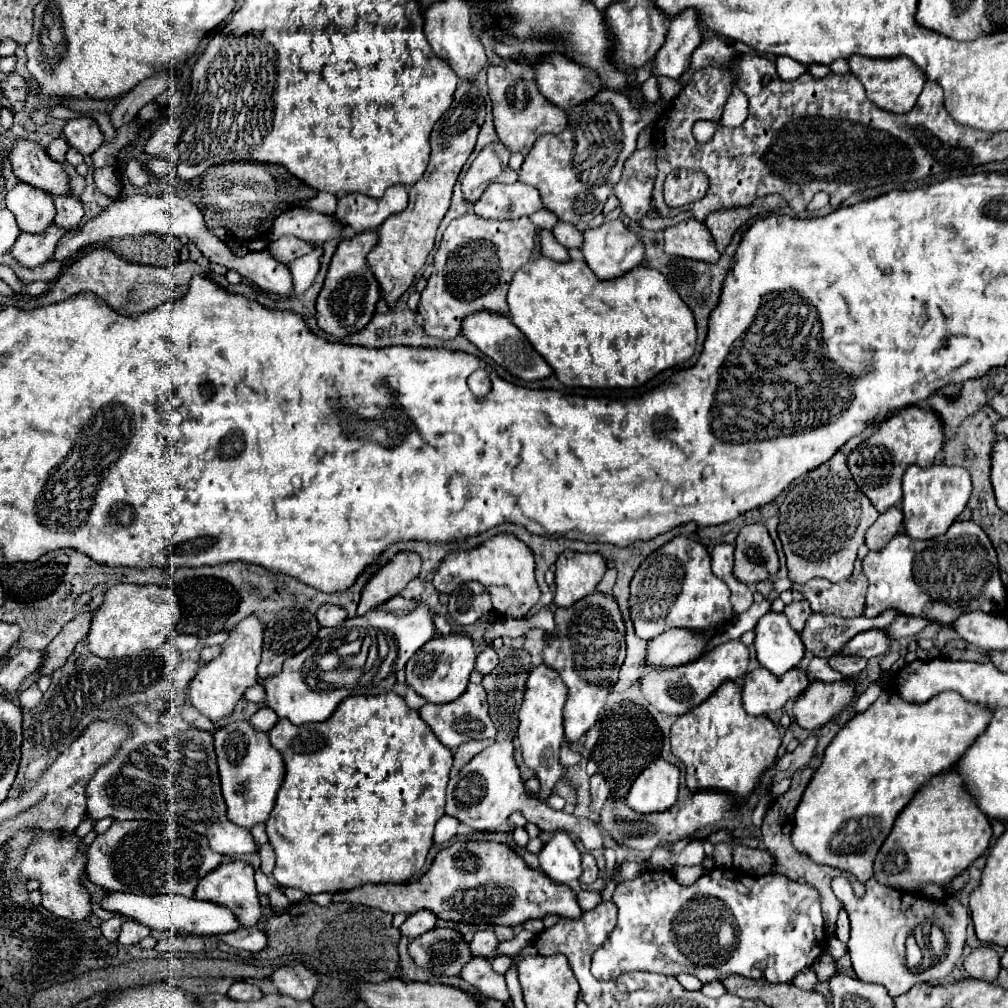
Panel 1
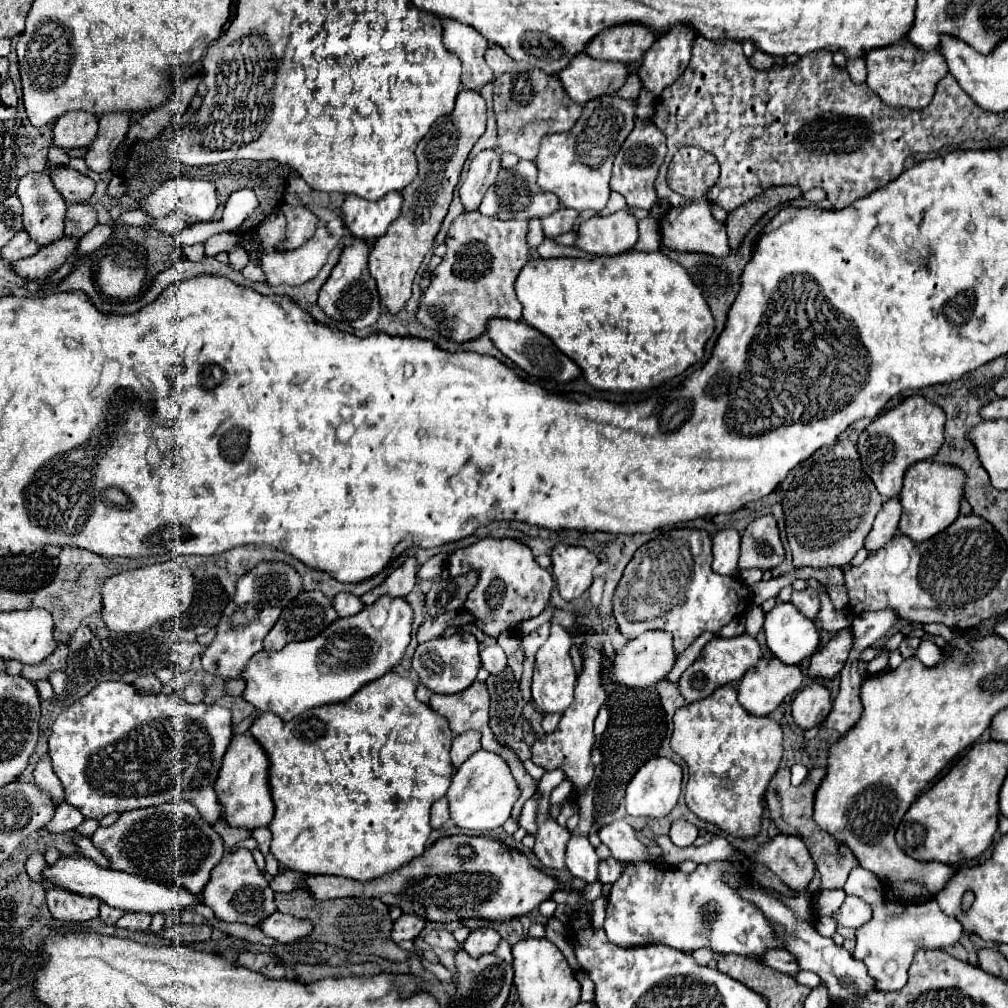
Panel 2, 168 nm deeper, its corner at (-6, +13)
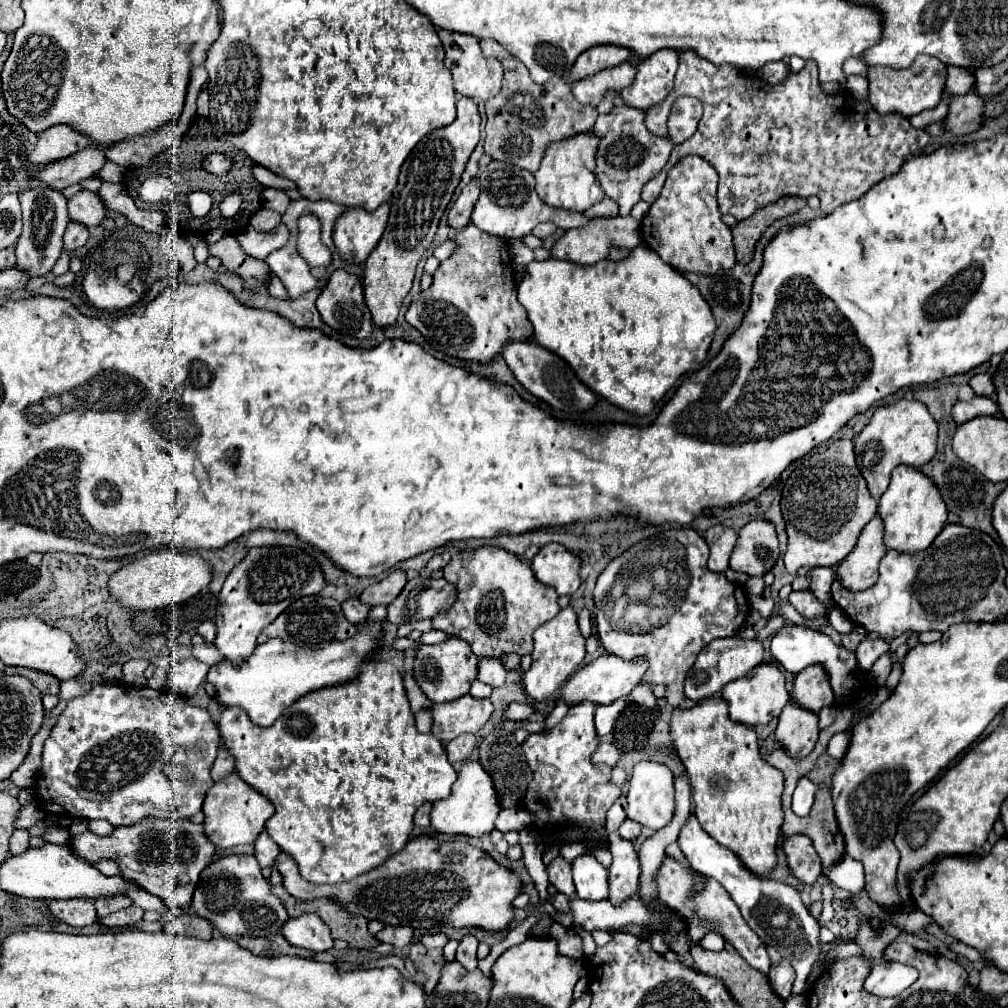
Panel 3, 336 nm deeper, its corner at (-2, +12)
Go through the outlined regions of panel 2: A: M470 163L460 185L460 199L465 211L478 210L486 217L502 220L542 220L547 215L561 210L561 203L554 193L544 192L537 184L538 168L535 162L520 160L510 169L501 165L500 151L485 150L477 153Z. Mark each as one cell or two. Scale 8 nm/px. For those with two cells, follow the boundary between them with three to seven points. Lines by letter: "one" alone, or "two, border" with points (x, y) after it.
A: two, border (503, 168), (485, 191), (478, 209)

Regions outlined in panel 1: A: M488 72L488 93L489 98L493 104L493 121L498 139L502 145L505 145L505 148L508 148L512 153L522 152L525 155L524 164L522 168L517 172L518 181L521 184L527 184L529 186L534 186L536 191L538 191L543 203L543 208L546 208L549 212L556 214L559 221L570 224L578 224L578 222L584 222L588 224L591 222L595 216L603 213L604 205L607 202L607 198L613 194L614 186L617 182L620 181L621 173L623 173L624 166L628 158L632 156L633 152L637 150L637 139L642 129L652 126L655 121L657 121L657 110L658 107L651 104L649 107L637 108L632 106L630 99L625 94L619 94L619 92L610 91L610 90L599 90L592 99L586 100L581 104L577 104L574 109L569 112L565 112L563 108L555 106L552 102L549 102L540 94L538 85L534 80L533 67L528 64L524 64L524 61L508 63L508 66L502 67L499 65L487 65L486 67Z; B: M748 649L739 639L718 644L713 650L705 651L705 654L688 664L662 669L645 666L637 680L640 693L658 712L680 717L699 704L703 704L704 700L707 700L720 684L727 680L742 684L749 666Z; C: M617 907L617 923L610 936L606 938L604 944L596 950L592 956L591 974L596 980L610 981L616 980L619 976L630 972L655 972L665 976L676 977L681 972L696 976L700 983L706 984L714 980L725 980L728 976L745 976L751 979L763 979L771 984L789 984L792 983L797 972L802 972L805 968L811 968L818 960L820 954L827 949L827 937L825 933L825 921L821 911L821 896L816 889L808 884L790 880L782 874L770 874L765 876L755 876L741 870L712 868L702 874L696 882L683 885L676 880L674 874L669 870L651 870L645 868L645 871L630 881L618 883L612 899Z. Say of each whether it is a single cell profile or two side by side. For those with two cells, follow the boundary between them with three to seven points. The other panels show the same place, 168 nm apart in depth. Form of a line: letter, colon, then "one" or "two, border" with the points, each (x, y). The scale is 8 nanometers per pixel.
A: two, border (568, 114), (567, 124), (562, 131), (555, 134), (544, 133), (540, 135), (526, 155)
B: one
C: one

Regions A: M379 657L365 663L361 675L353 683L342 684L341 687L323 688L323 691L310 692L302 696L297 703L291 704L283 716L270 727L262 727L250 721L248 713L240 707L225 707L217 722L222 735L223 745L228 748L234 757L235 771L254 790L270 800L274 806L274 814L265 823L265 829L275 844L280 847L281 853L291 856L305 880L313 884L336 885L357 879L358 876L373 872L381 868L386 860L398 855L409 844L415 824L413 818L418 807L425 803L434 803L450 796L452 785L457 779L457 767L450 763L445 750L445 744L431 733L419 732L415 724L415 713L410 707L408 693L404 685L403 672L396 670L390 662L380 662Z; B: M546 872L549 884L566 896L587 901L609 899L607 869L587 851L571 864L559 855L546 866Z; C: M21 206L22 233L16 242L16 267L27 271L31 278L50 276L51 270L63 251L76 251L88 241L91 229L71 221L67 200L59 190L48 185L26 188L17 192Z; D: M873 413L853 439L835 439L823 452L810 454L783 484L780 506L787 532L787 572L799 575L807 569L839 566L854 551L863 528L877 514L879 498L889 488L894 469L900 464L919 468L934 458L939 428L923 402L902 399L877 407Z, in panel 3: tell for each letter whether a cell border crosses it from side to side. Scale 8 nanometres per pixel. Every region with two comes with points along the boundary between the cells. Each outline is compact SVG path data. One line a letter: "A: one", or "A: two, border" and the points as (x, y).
A: one
B: two, border (571, 864), (572, 880), (575, 896)
C: two, border (70, 220), (66, 224), (62, 236), (63, 250)
D: two, border (853, 439), (855, 464), (866, 482), (869, 493), (878, 501)

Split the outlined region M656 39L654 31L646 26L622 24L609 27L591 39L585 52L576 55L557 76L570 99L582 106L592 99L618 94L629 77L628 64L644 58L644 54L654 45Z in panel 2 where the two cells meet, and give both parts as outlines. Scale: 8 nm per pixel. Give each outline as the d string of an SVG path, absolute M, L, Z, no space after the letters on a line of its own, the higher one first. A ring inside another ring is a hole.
M622 24L609 27L590 40L585 53L591 58L632 63L644 58L657 35L646 26Z
M583 52L557 76L570 99L585 106L592 99L618 94L629 77L628 69L627 63L594 59Z

